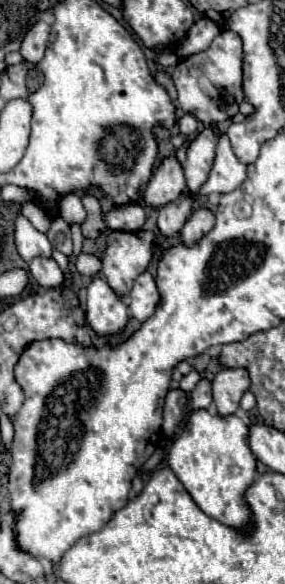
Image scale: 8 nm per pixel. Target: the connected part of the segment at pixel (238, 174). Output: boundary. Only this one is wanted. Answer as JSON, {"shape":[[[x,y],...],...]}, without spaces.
{"shape":[[[226,134],[220,136],[218,144],[216,144],[214,166],[212,166],[208,182],[202,186],[200,194],[232,192],[244,182],[244,178],[246,178],[246,166],[234,156],[228,136]]]}

